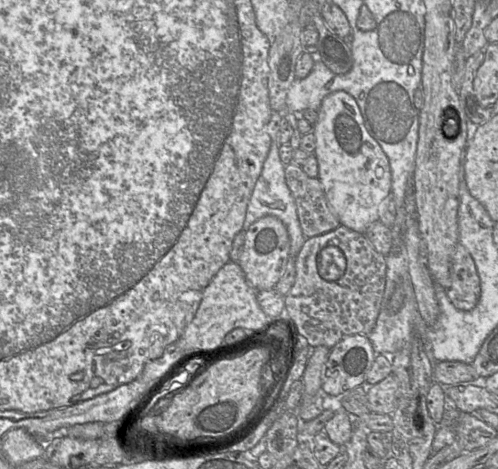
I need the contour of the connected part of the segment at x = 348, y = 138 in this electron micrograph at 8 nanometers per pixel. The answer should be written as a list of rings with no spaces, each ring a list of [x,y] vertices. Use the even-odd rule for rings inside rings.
[[[344,91],[332,92],[322,100],[314,135],[318,179],[331,211],[341,225],[364,234],[371,223],[379,220],[378,207],[391,192],[387,156],[365,128],[355,98]]]

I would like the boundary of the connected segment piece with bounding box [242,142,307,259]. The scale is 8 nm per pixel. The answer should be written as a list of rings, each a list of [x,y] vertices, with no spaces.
[[[272,142],[268,155],[263,164],[262,171],[255,183],[251,197],[249,199],[242,230],[246,231],[256,220],[267,216],[275,216],[285,225],[290,238],[290,258],[295,259],[307,239],[302,232],[294,198],[286,184],[285,165],[279,157],[279,145]]]

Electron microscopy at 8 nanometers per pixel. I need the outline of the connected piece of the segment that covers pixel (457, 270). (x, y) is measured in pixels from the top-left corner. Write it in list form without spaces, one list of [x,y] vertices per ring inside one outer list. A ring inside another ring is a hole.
[[[457,244],[451,260],[447,297],[461,311],[470,311],[480,298],[480,279],[475,262],[468,250]]]

